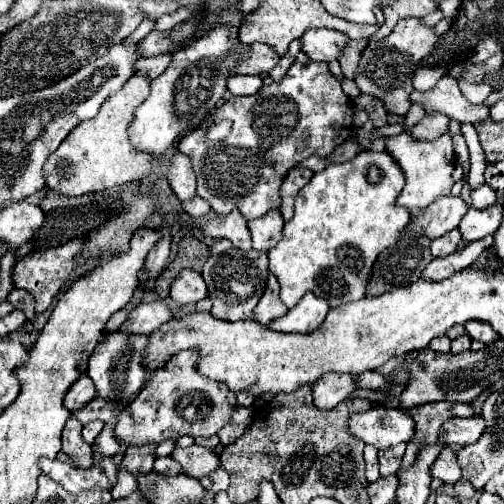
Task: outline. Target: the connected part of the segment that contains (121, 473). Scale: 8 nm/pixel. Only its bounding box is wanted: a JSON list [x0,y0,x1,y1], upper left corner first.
[112,467,138,499]

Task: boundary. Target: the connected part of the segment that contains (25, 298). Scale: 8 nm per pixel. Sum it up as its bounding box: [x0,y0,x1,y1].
[8,289,36,321]

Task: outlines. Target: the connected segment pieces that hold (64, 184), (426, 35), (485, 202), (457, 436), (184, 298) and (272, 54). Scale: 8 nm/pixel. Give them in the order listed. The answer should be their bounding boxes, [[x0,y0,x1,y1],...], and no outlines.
[[44,73,152,197],[354,17,438,115],[472,185,496,209],[440,415,486,445],[170,269,208,305],[240,43,280,75]]

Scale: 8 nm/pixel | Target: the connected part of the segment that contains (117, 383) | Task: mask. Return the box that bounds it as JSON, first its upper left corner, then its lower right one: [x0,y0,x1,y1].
[88,331,146,409]

